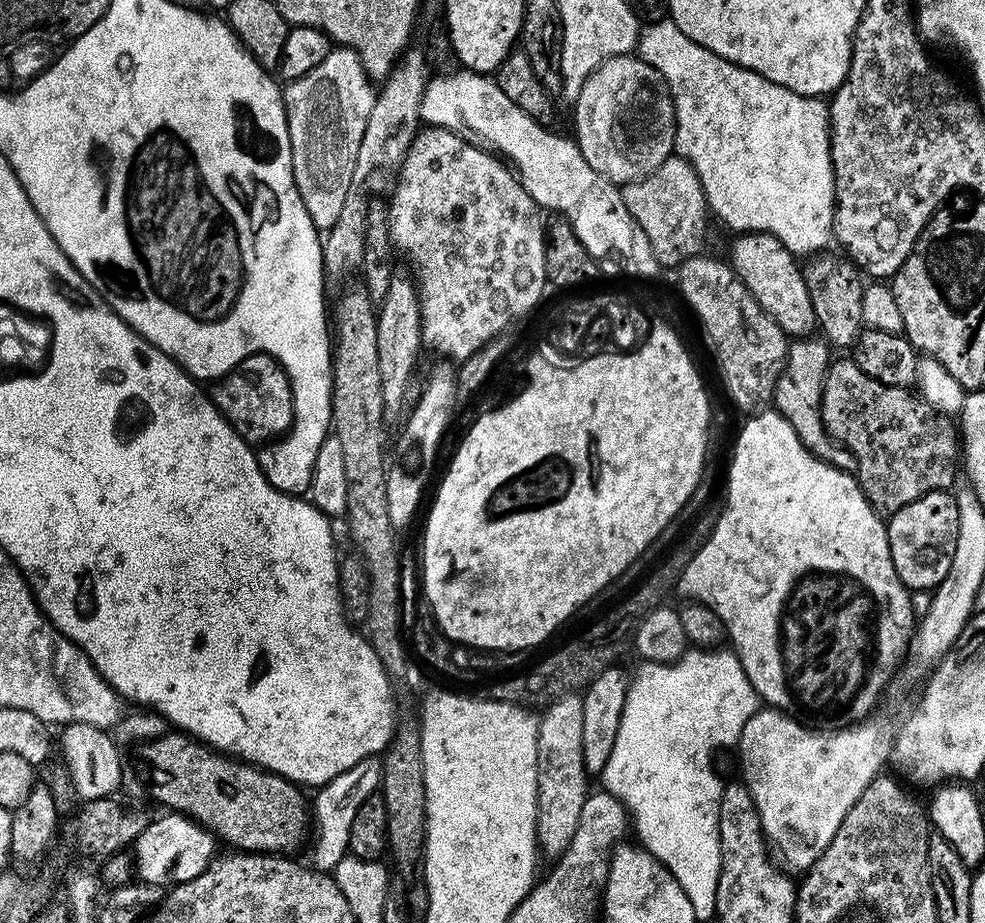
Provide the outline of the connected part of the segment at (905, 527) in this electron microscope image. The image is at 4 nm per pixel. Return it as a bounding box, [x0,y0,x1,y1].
[887,491,958,590]

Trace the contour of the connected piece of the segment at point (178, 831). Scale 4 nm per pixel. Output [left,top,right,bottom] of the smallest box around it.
[134,815,218,886]

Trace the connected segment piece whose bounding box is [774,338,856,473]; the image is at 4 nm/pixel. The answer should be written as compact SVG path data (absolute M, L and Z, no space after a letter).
M796 338L789 343L788 357L776 383L774 408L782 413L786 422L790 422L790 426L794 426L794 434L798 434L802 446L806 446L808 452L838 470L855 473L854 454L850 454L848 448L843 448L837 440L833 440L822 422L820 399L824 389L824 376L828 373L830 363L828 352L830 353L829 345L820 338Z

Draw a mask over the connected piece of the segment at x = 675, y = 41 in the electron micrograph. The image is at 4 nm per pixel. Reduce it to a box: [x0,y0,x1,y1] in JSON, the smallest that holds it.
[638,18,836,258]

